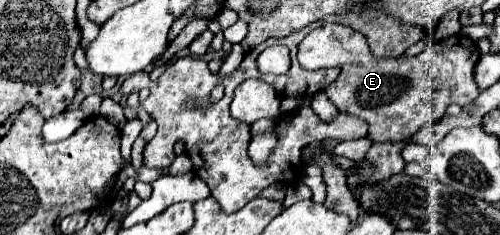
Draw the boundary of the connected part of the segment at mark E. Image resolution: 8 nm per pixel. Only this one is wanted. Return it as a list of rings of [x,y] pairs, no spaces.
[[[334,23],[314,29],[298,49],[298,61],[302,67],[342,69],[340,77],[328,85],[326,93],[340,111],[362,117],[370,125],[368,139],[372,143],[404,141],[422,129],[422,125],[438,121],[448,105],[472,103],[480,93],[474,81],[478,59],[480,51],[476,43],[462,33],[428,45],[416,57],[402,55],[396,59],[376,59],[362,33]]]

